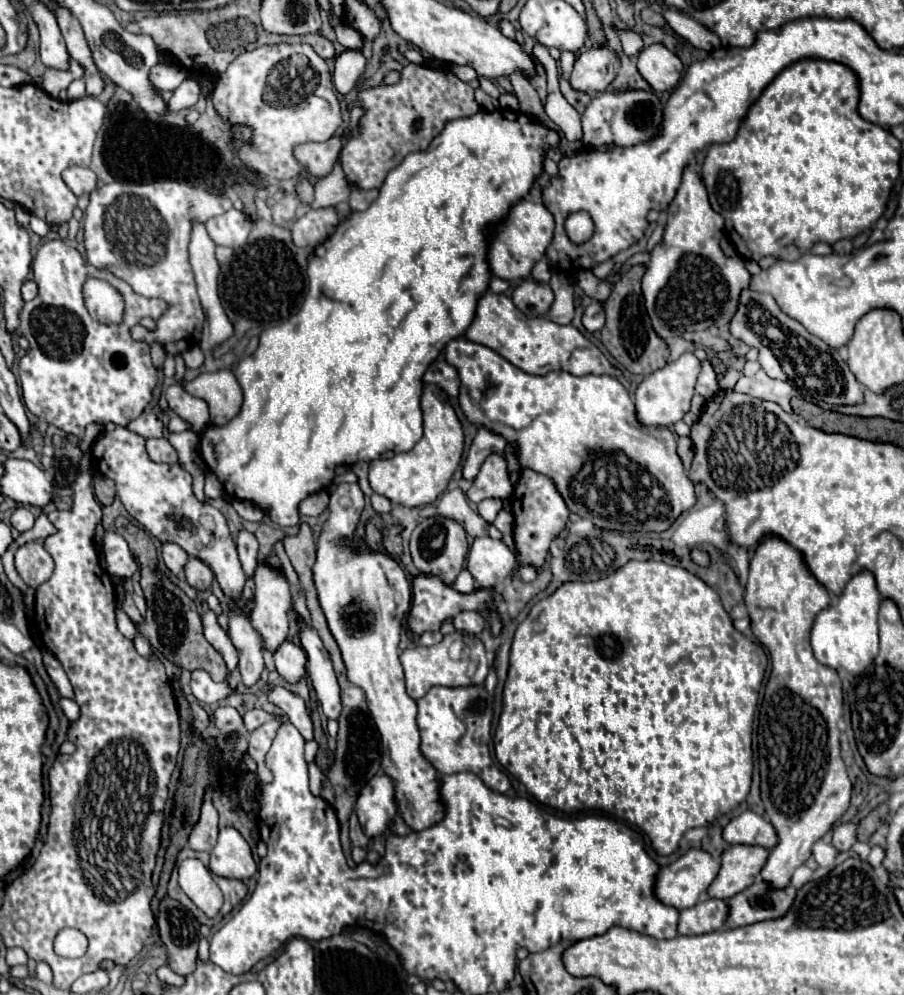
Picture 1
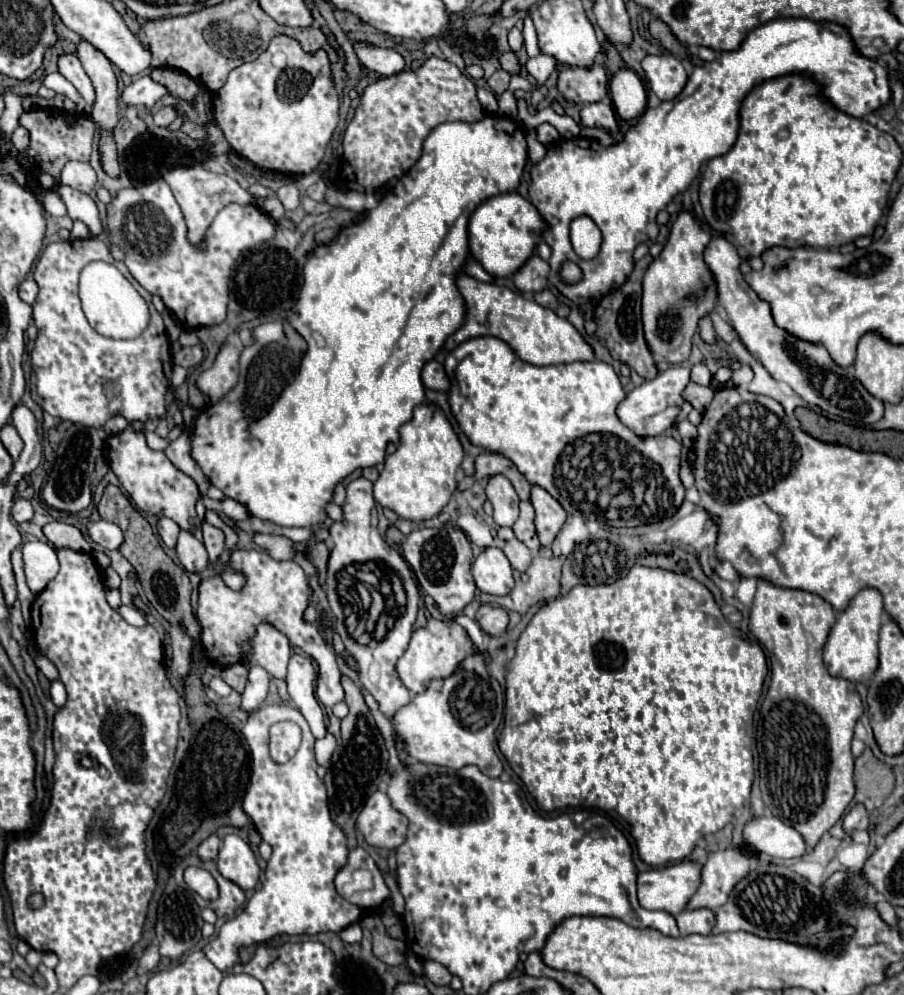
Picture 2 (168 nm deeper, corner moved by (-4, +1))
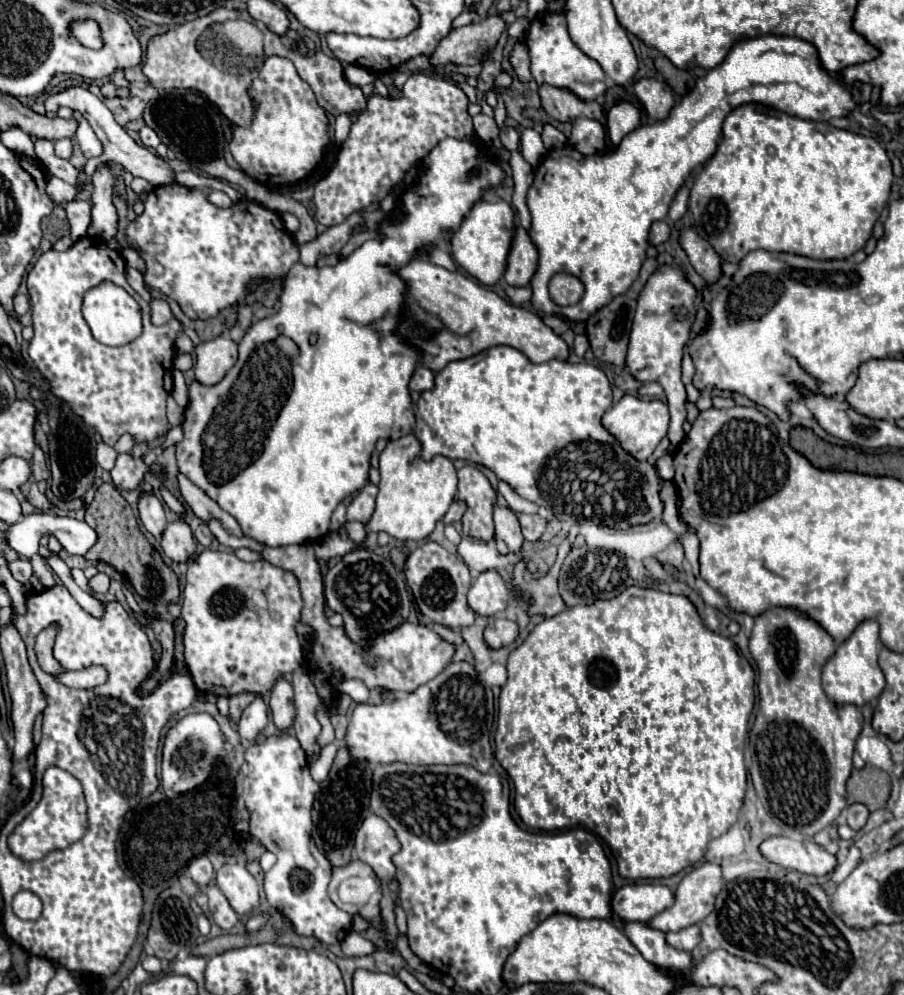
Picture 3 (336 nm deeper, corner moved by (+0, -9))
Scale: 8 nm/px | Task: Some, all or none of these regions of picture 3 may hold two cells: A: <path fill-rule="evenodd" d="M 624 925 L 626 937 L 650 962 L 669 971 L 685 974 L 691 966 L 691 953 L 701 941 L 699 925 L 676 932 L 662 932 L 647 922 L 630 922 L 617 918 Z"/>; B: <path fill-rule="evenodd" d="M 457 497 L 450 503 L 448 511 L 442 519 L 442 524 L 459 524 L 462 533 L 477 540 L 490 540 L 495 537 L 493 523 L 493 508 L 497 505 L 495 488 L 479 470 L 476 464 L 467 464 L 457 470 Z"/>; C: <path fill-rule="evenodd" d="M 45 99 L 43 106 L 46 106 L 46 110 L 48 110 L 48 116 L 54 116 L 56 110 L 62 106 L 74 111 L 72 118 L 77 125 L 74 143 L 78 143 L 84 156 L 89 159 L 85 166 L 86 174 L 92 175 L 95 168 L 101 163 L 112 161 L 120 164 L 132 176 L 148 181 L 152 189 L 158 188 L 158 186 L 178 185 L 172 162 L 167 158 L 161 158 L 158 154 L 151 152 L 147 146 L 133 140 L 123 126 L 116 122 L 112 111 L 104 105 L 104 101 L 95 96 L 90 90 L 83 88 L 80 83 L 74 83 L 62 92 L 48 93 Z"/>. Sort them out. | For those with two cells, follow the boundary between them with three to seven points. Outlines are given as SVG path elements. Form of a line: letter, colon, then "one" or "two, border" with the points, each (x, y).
A: two, border (666, 933), (665, 938), (672, 946), (690, 953)
B: two, border (456, 498), (461, 500), (466, 507), (461, 515), (459, 524)
C: two, border (74, 111), (77, 110), (83, 115), (101, 143), (101, 154), (89, 159)

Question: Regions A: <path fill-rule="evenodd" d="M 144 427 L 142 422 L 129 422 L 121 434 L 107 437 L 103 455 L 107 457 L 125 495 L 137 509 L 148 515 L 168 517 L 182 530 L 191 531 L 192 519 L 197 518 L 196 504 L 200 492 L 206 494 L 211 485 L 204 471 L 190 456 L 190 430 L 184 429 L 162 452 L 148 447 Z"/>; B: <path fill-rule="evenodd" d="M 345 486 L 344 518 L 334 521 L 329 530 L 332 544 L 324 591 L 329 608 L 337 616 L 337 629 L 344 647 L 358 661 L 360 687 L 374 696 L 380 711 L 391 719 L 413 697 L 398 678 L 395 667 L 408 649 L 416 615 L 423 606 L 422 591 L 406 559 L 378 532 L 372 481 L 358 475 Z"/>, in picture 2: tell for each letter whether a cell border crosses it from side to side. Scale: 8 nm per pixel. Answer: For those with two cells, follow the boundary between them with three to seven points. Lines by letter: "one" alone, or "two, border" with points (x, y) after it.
A: two, border (163, 451), (196, 484), (200, 491)
B: one

